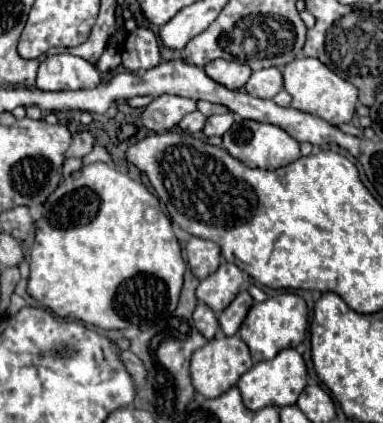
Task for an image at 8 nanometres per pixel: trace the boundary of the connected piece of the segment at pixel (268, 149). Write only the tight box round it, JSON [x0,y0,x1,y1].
[222,120,300,168]

